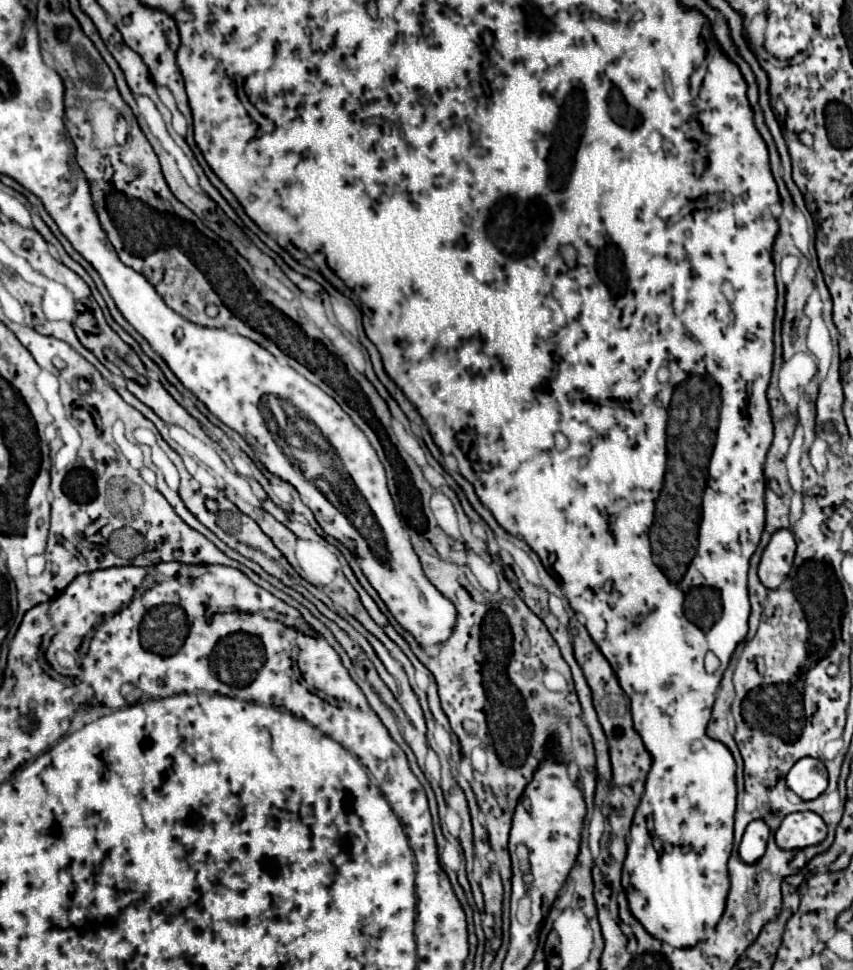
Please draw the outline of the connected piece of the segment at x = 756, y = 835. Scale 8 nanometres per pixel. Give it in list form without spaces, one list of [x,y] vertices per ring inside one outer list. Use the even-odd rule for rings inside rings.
[[[762,819],[752,821],[742,837],[740,843],[740,857],[744,863],[756,863],[766,853],[766,843],[770,837],[770,829]]]

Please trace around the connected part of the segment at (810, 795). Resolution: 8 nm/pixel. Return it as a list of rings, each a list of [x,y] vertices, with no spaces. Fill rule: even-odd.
[[[804,757],[786,775],[788,787],[802,799],[816,799],[828,787],[828,773],[820,759]]]

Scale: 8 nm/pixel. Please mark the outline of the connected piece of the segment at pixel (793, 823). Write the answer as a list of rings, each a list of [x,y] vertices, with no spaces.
[[[812,811],[790,813],[776,831],[776,843],[782,849],[804,849],[826,839],[826,823]]]

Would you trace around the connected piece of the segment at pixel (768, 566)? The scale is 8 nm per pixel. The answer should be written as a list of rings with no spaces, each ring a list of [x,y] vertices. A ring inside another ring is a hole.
[[[780,529],[772,535],[758,565],[758,577],[764,587],[776,589],[784,581],[784,577],[788,577],[794,551],[796,551],[796,541],[788,529]]]

